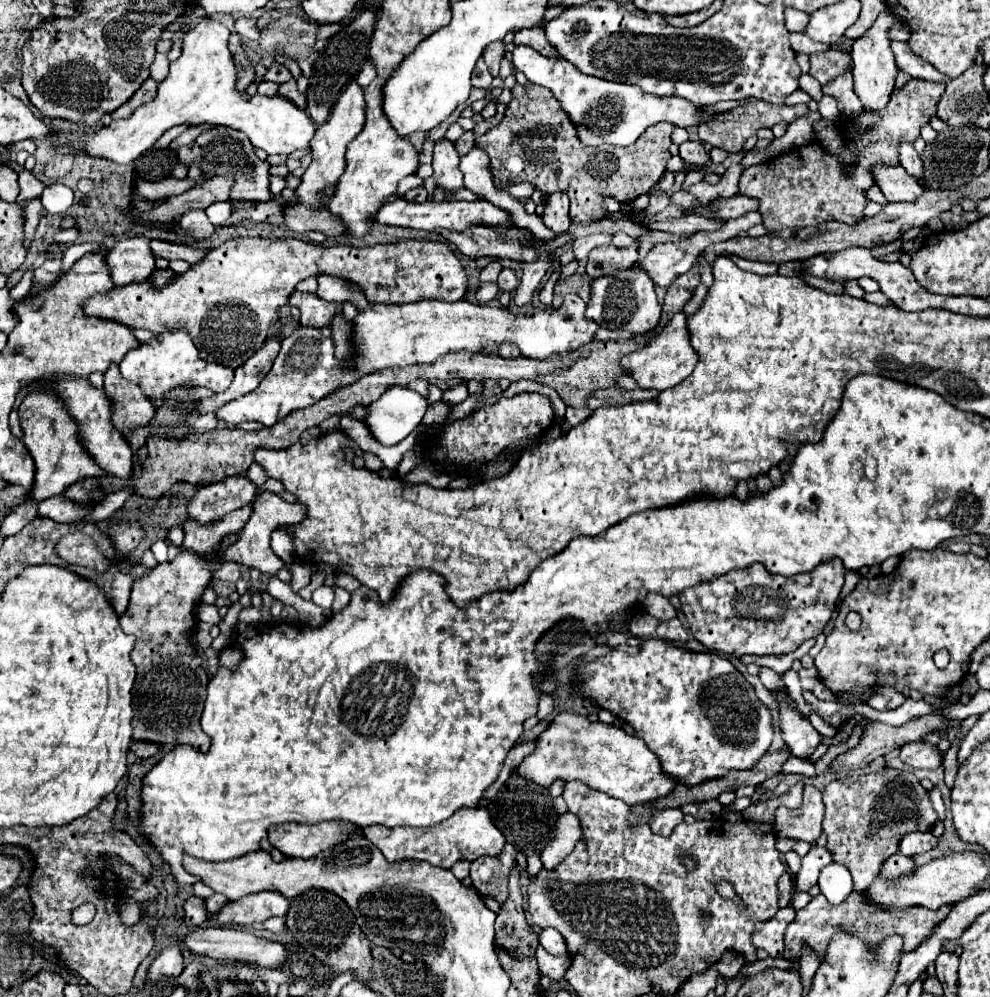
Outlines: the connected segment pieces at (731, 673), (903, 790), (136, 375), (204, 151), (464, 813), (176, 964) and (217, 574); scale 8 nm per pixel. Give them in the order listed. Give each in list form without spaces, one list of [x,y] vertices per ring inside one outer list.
[[[645,640],[637,654],[609,652],[579,668],[581,682],[575,694],[593,698],[601,708],[617,714],[635,728],[635,734],[643,738],[651,750],[657,752],[663,772],[689,786],[703,780],[721,778],[729,770],[747,770],[759,756],[763,756],[773,740],[773,720],[769,708],[755,696],[753,686],[743,674],[721,654],[693,652],[667,644],[665,640]]]
[[[885,768],[867,776],[837,778],[823,790],[827,848],[831,848],[837,864],[843,864],[853,876],[853,890],[867,890],[877,878],[879,866],[897,852],[899,840],[913,830],[927,832],[937,814],[929,802],[927,790],[919,784],[913,772]]]
[[[181,330],[159,334],[153,340],[141,344],[139,348],[127,352],[125,358],[121,360],[119,368],[121,368],[123,378],[129,380],[129,382],[135,382],[147,396],[167,392],[169,388],[181,386],[181,384],[187,384],[187,382],[191,382],[195,386],[209,388],[213,392],[225,392],[233,382],[233,370],[229,366],[203,362],[199,358],[197,348],[191,342],[191,338]]]
[[[215,126],[211,130],[205,130],[201,132],[193,146],[189,146],[185,150],[179,148],[177,150],[177,156],[179,156],[179,162],[185,164],[185,166],[191,166],[191,164],[197,164],[203,174],[211,174],[211,176],[233,176],[233,186],[231,186],[231,192],[229,192],[229,202],[233,204],[247,204],[247,202],[267,202],[273,198],[271,190],[269,190],[269,162],[265,160],[259,160],[257,154],[255,154],[255,146],[251,144],[251,140],[247,140],[247,136],[241,132],[235,132],[233,128],[227,128],[227,126]]]
[[[461,808],[455,812],[455,816],[431,828],[385,828],[375,824],[363,828],[363,834],[383,852],[389,862],[425,860],[441,868],[451,868],[461,858],[475,860],[479,856],[497,856],[505,844],[505,836],[491,822],[487,808]]]
[[[173,944],[173,946],[165,948],[159,954],[159,958],[151,964],[147,978],[159,980],[159,976],[179,976],[183,968],[185,968],[185,956],[181,952],[181,946]]]
[[[235,562],[225,564],[223,568],[219,568],[219,570],[213,572],[213,580],[229,580],[229,582],[237,582],[239,576],[241,576],[241,568],[239,568],[239,564],[235,564]]]

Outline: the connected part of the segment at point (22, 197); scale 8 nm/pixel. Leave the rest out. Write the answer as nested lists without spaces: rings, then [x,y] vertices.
[[[21,170],[19,172],[19,188],[21,188],[21,192],[19,192],[19,198],[17,200],[19,200],[19,204],[25,206],[25,200],[35,198],[35,196],[39,196],[45,190],[45,184],[41,180],[37,180],[33,176],[33,172]]]

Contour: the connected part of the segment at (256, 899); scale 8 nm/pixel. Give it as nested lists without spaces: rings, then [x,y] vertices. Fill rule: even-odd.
[[[259,892],[259,894],[249,894],[237,902],[231,902],[231,904],[225,904],[217,914],[211,916],[209,924],[213,924],[213,920],[217,924],[241,924],[241,926],[251,926],[253,922],[263,922],[271,916],[285,916],[287,914],[287,908],[289,908],[289,900],[279,894],[279,892]]]

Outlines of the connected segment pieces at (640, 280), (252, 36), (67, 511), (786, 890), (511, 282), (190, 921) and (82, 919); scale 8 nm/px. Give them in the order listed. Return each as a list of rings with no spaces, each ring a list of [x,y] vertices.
[[[641,268],[617,270],[609,276],[599,276],[591,282],[591,298],[587,304],[587,316],[591,316],[601,328],[629,330],[631,334],[645,334],[659,324],[661,304],[655,296],[655,284]]]
[[[237,18],[235,22],[235,32],[245,38],[245,40],[257,40],[259,38],[259,30],[255,26],[253,18]]]
[[[59,494],[59,496],[51,496],[39,502],[39,516],[47,516],[55,522],[77,522],[85,518],[87,512],[83,512],[81,508],[75,508],[75,504],[71,504]]]
[[[783,874],[779,878],[779,906],[785,908],[791,904],[791,898],[793,898],[793,892],[795,892],[795,886],[793,886],[793,878],[791,874]]]
[[[503,268],[501,274],[499,274],[499,278],[497,278],[499,290],[503,290],[503,292],[515,292],[517,284],[519,284],[519,280],[517,280],[515,272],[509,270],[509,268]]]
[[[193,896],[185,902],[185,922],[187,926],[201,926],[209,918],[205,900],[199,896]]]
[[[81,904],[79,908],[73,910],[73,924],[77,924],[77,926],[89,924],[95,918],[95,914],[97,914],[95,904]]]

